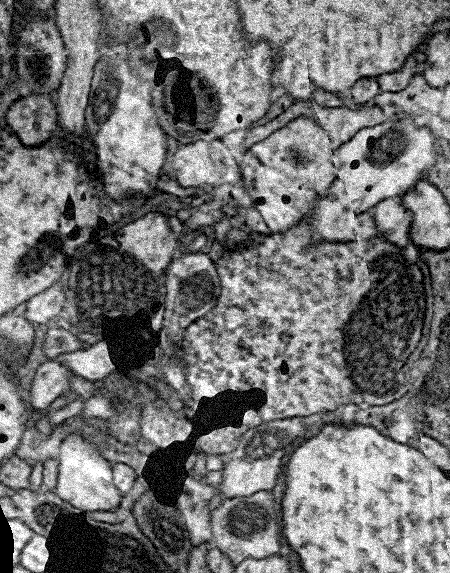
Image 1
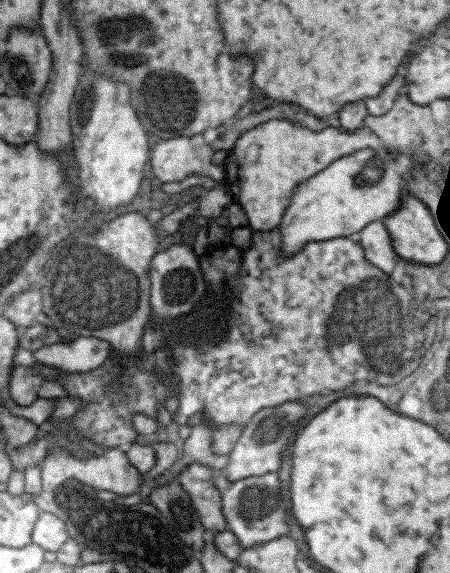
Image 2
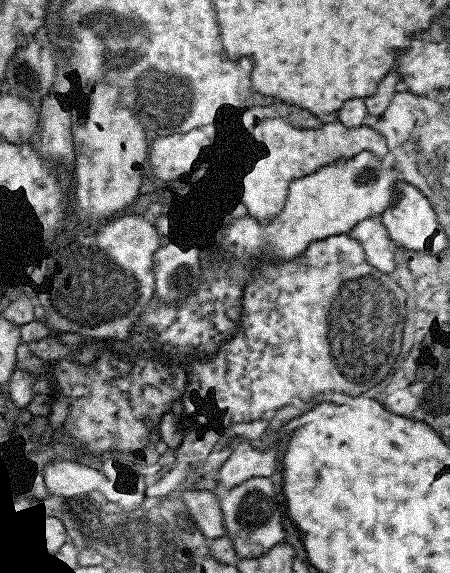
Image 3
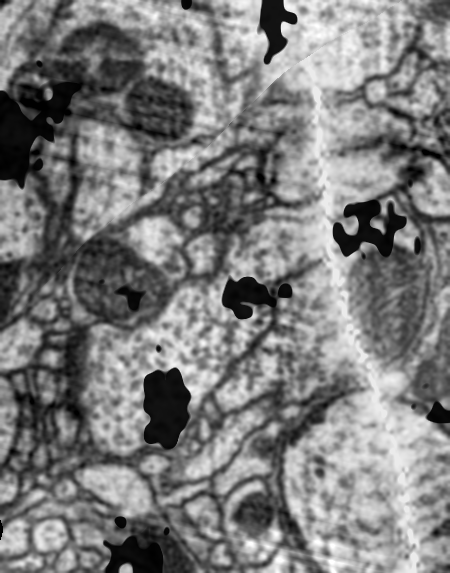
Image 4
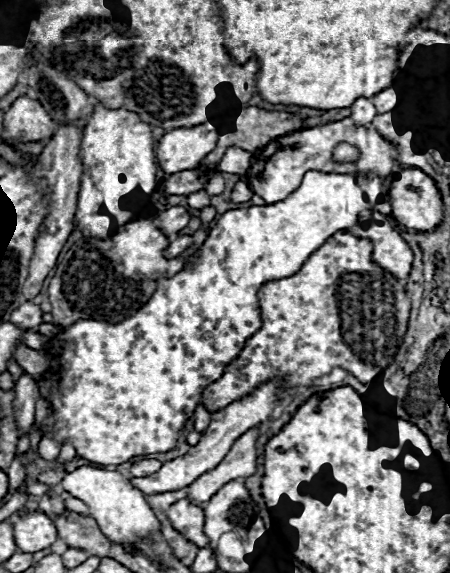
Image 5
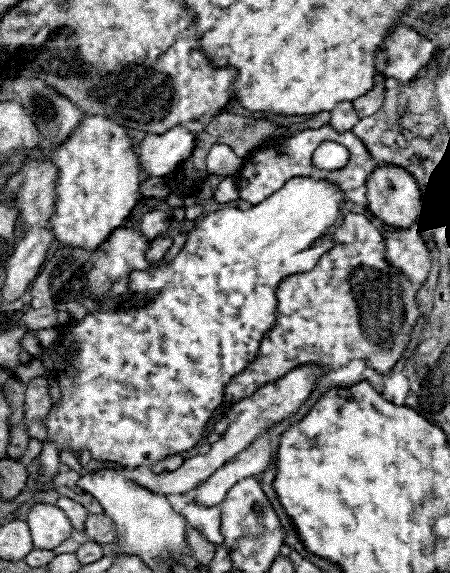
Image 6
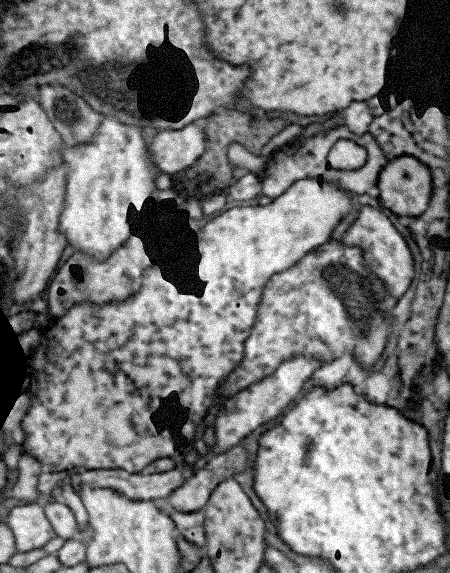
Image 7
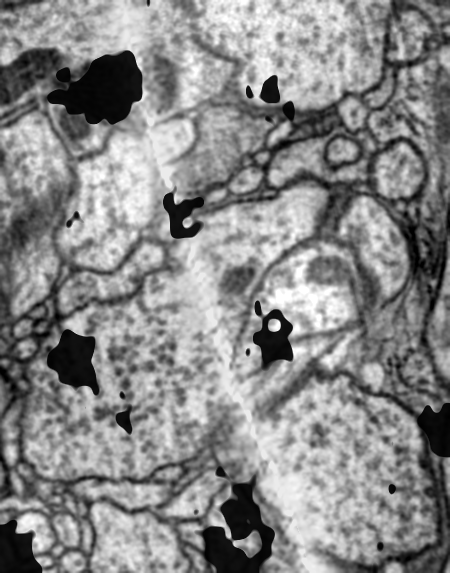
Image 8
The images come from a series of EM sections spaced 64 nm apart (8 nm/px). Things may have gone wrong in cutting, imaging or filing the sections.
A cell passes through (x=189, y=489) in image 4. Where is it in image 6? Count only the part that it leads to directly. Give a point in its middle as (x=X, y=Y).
(x=179, y=501)

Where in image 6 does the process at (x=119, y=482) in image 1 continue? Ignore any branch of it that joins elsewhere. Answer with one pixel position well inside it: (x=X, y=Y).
(x=174, y=463)

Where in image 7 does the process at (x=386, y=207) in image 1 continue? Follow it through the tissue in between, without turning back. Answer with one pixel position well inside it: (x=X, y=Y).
(x=386, y=253)

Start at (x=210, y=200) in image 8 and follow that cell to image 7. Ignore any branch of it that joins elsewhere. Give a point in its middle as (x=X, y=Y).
(x=215, y=203)

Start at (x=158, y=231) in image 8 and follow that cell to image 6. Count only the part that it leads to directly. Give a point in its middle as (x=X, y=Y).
(x=151, y=226)

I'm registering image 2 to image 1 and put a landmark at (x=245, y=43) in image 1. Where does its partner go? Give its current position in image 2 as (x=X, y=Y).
(x=227, y=40)

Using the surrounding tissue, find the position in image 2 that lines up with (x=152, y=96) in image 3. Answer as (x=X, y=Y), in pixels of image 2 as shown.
(x=151, y=100)

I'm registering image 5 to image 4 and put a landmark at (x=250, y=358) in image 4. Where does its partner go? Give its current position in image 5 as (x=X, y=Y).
(x=235, y=360)

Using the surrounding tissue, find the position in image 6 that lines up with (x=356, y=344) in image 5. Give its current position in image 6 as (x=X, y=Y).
(x=373, y=341)

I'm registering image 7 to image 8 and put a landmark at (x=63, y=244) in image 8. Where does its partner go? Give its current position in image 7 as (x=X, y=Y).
(x=60, y=236)

